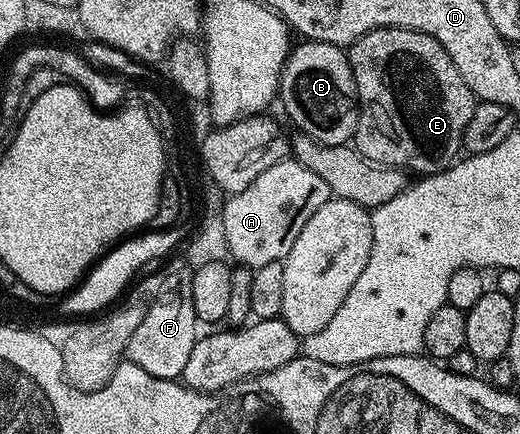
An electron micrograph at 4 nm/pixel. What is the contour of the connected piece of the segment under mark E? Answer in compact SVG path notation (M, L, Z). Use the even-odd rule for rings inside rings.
M374 29L358 38L348 52L358 92L354 148L369 161L418 173L414 175L450 168L463 148L462 136L474 114L476 98L460 79L448 51L432 35L420 31Z

